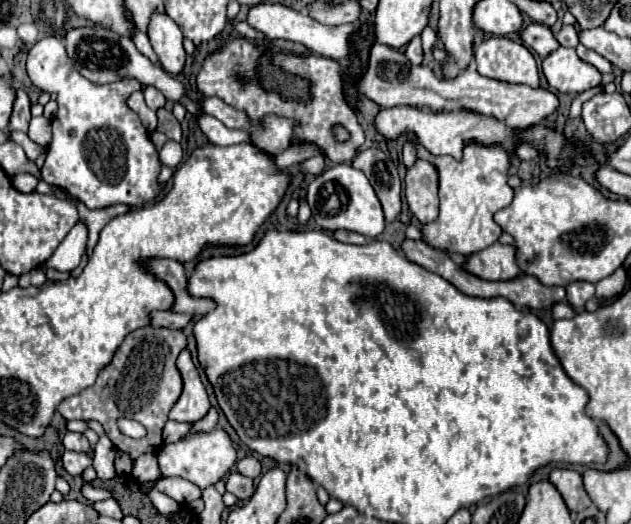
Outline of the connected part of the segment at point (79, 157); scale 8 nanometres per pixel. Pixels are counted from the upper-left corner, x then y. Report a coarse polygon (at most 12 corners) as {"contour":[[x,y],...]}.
{"contour":[[59,38],[27,74],[57,94],[43,180],[87,208],[161,194],[159,152],[127,96],[91,84]]}

